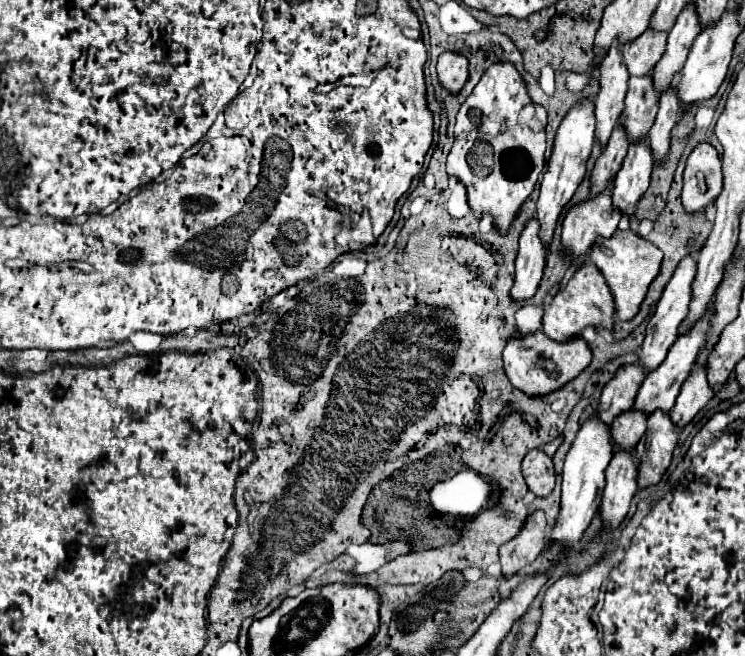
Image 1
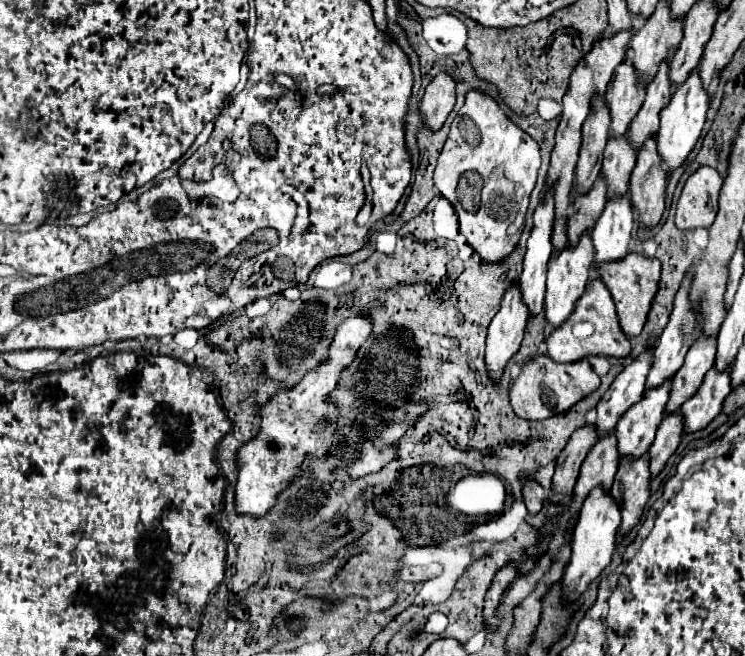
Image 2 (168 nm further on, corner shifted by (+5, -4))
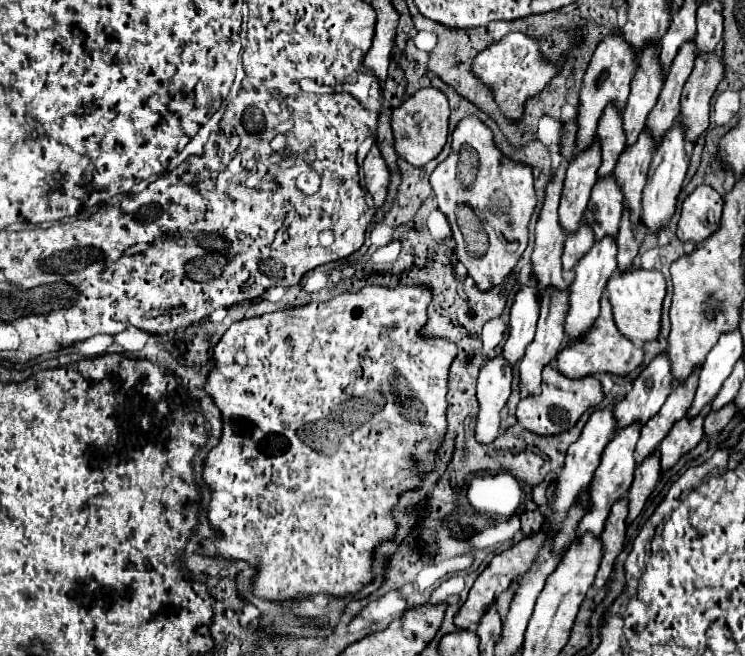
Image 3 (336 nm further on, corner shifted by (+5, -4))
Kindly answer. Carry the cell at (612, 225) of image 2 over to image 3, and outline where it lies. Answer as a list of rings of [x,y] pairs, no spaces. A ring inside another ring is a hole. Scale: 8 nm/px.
[[[605,235],[599,239],[575,265],[575,279],[571,283],[571,297],[569,297],[569,315],[565,319],[565,333],[569,339],[577,339],[589,331],[593,321],[597,319],[599,313],[599,299],[601,293],[605,291],[607,279],[617,271],[617,239],[613,235]]]

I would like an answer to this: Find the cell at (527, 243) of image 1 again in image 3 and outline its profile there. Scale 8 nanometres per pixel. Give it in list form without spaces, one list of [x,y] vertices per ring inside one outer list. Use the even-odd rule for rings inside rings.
[[[503,355],[489,359],[477,379],[477,441],[491,443],[499,435],[499,413],[511,395],[511,365]]]

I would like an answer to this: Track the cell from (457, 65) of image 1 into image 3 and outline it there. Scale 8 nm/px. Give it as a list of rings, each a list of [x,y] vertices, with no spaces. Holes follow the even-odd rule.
[[[435,87],[419,89],[411,99],[407,99],[399,109],[393,111],[393,135],[395,135],[395,151],[407,159],[415,167],[423,167],[427,161],[435,159],[443,145],[447,143],[447,119],[449,119],[449,103],[443,91]]]

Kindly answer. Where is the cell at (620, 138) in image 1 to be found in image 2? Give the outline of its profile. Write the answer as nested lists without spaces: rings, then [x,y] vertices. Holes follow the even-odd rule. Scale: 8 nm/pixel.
[[[599,177],[587,195],[577,197],[573,201],[573,217],[569,217],[569,223],[567,223],[569,245],[575,247],[581,239],[581,233],[591,231],[591,227],[597,223],[597,217],[601,217],[601,209],[605,207],[605,201],[607,201],[605,193],[607,193],[605,181],[601,181]]]

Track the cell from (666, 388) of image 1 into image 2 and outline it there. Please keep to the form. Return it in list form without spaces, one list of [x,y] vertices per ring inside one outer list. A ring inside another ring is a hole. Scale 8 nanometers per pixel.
[[[671,381],[647,391],[647,395],[635,403],[617,425],[617,449],[621,449],[621,461],[625,457],[641,457],[647,453],[655,439],[655,431],[663,421],[665,401],[669,399]]]

